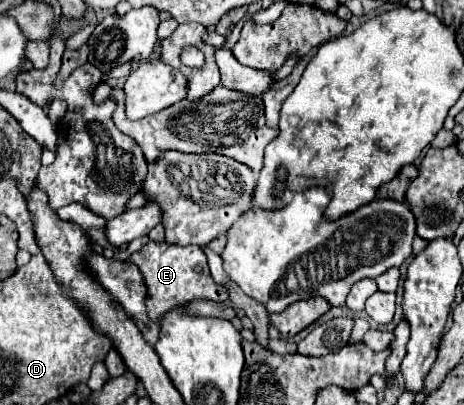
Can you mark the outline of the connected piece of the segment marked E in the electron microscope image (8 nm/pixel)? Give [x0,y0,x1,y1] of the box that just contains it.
[127,241,227,321]

